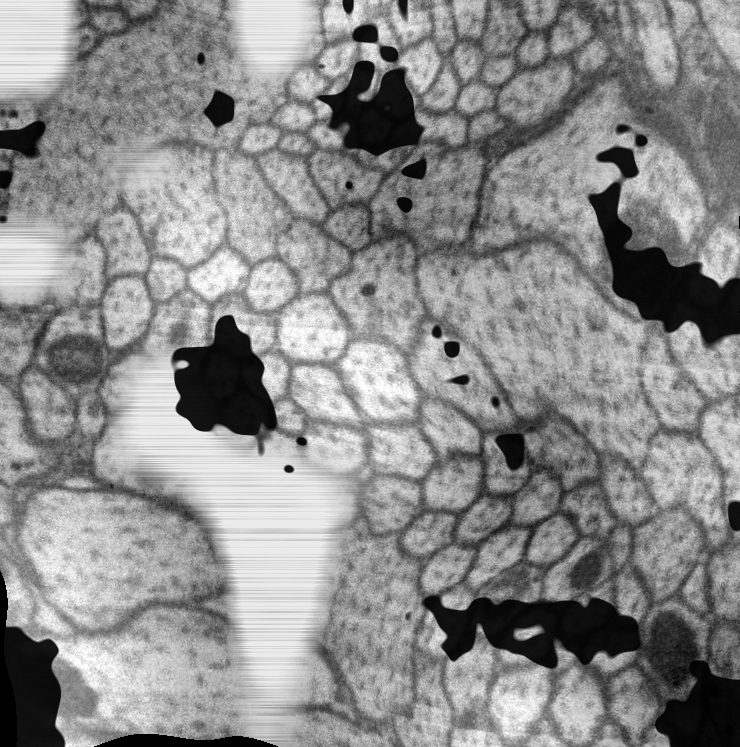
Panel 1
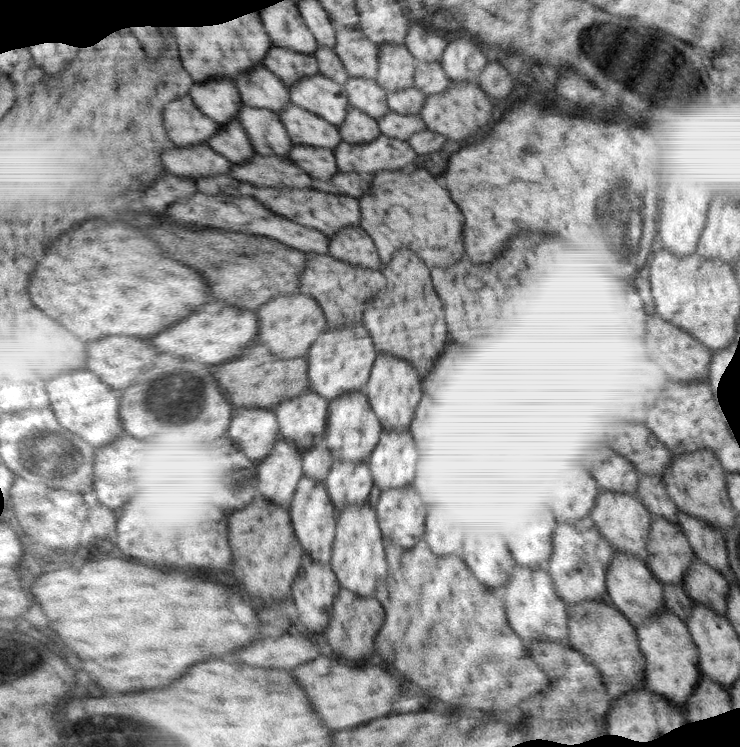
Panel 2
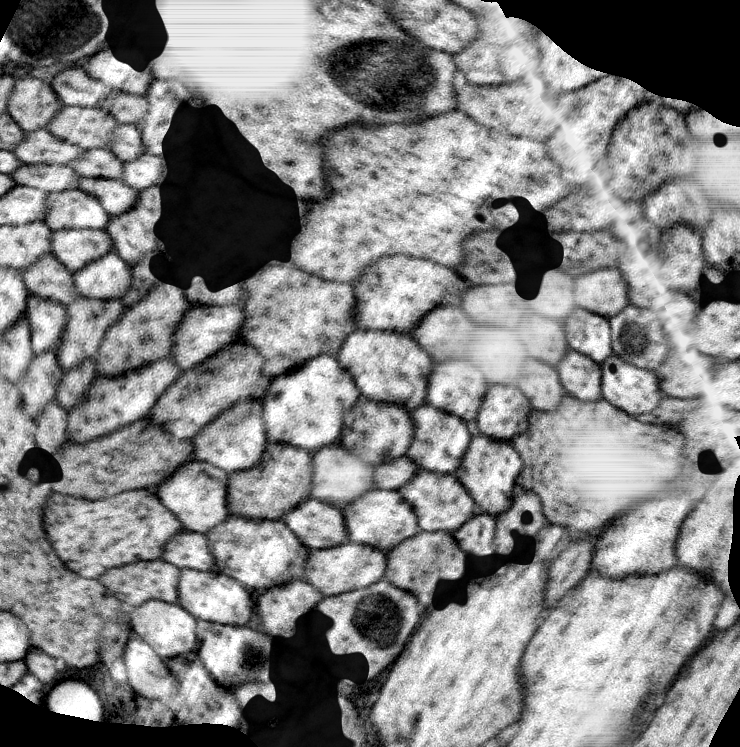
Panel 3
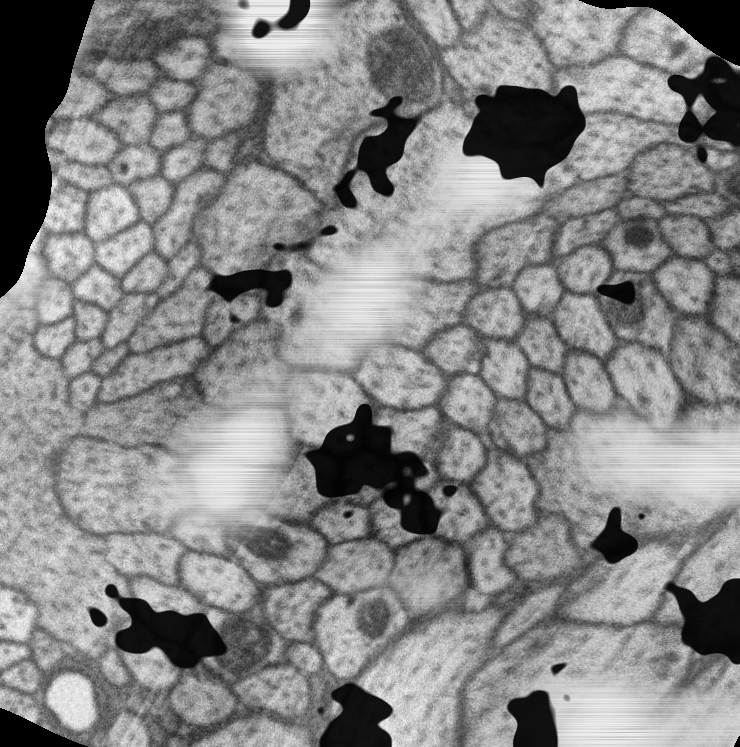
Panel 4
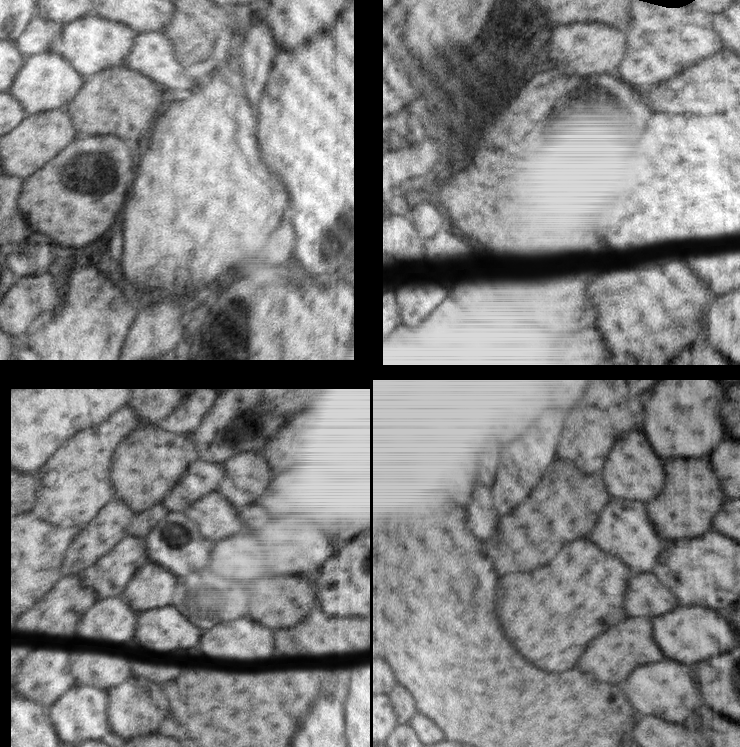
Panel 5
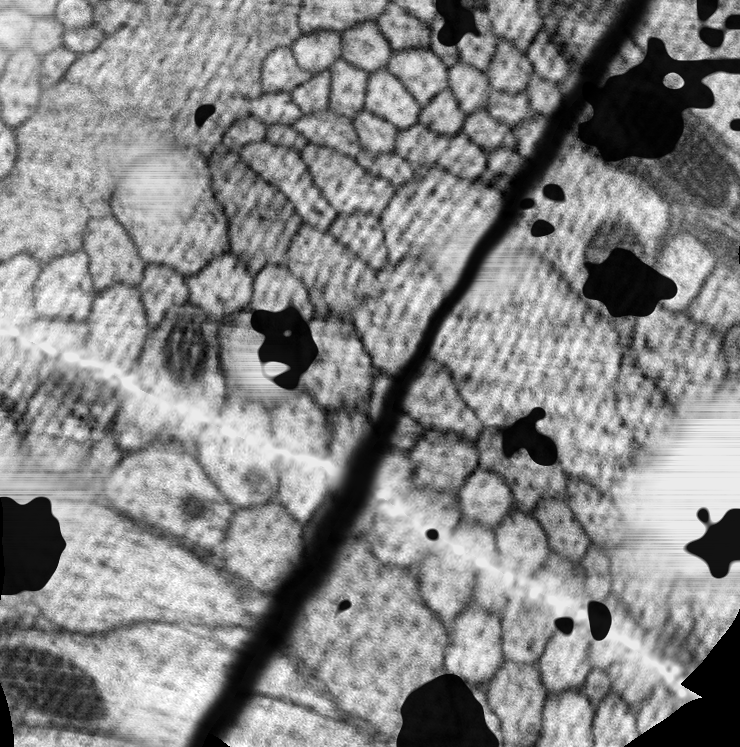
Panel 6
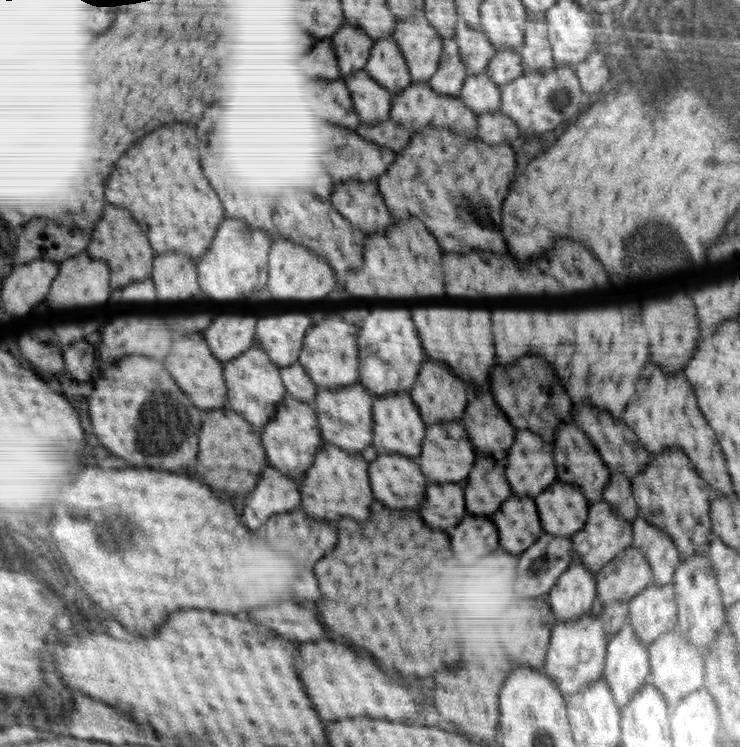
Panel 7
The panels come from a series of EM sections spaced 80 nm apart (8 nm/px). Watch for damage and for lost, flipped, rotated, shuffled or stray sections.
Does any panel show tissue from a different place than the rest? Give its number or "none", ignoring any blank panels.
none

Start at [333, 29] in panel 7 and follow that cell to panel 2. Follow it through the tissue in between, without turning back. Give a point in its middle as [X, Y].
[220, 100]

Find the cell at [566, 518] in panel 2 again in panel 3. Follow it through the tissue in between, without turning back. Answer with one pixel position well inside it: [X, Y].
[604, 294]

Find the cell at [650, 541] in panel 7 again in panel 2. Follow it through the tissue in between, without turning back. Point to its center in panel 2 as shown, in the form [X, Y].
[707, 542]

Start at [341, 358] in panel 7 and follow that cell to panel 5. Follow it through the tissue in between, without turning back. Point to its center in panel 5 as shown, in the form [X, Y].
[5, 8]

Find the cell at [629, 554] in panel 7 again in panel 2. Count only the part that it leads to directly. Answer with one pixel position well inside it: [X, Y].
[669, 550]

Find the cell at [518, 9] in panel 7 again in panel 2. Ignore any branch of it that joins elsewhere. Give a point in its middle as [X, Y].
[397, 73]

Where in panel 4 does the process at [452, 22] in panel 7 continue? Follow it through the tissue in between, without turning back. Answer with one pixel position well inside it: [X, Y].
[89, 178]

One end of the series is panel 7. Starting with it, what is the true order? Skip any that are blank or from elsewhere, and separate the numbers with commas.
7, 3, 5, 1, 4, 6, 2

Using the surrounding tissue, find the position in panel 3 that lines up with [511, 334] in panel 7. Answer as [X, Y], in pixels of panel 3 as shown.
[430, 241]

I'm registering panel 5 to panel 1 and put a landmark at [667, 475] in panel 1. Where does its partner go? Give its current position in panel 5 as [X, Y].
[91, 494]

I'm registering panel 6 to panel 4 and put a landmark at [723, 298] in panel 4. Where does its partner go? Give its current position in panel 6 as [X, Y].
[572, 693]

